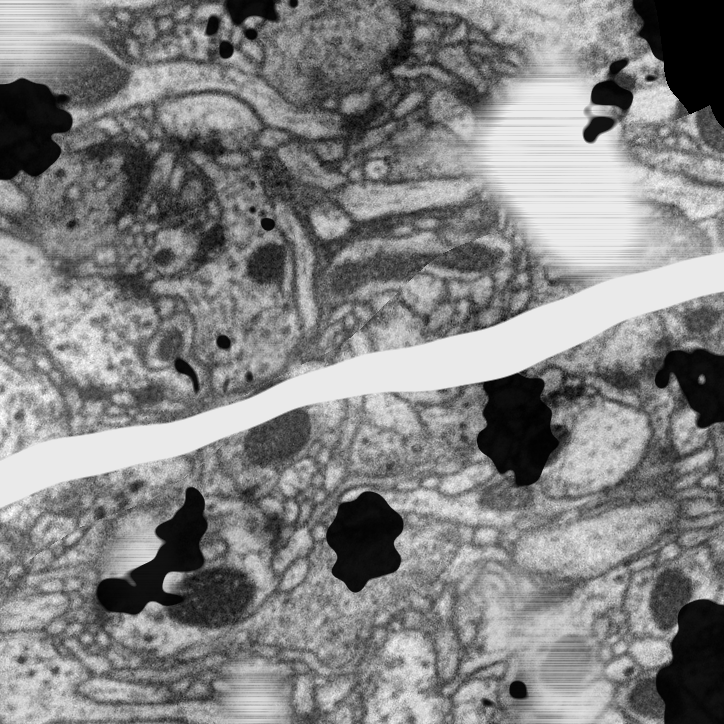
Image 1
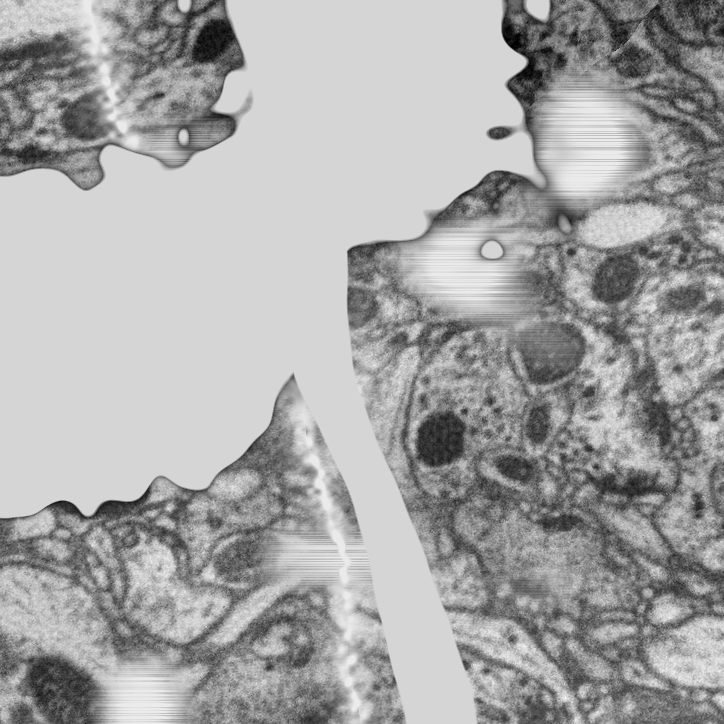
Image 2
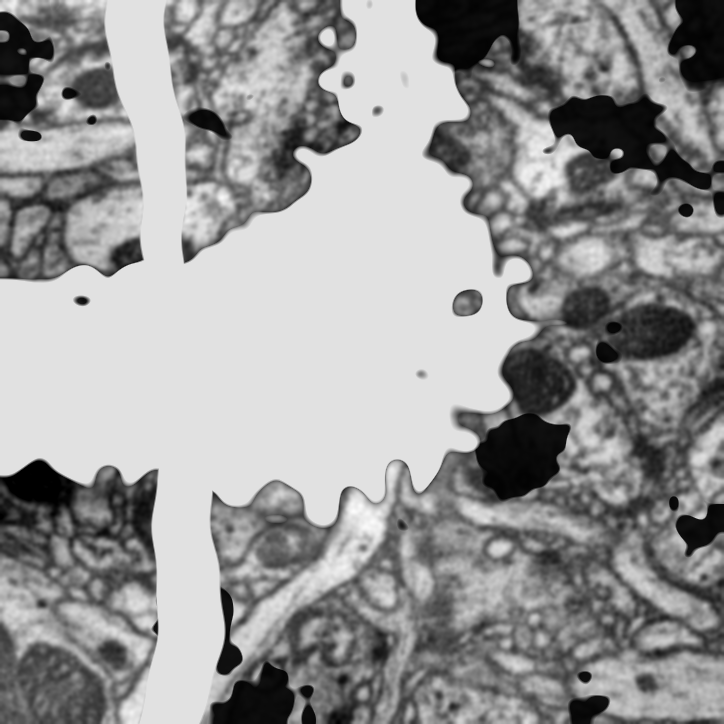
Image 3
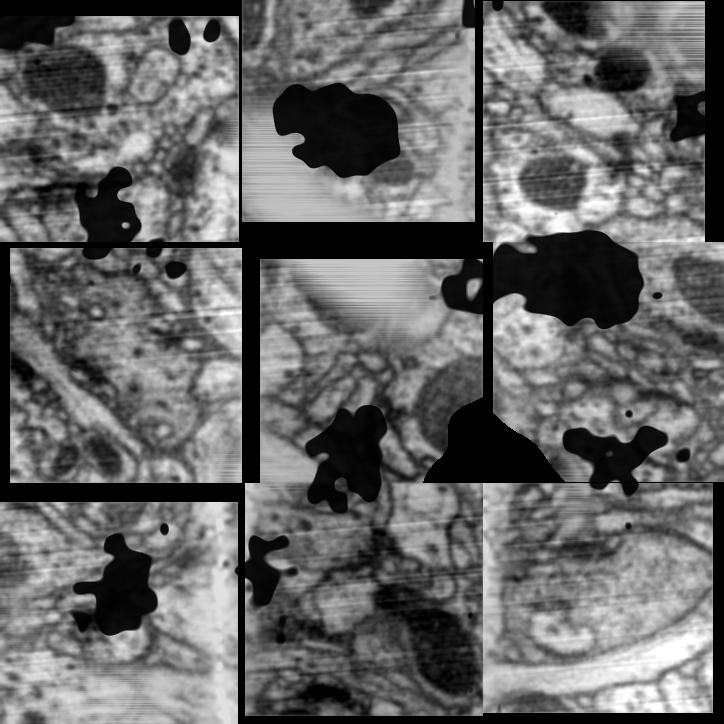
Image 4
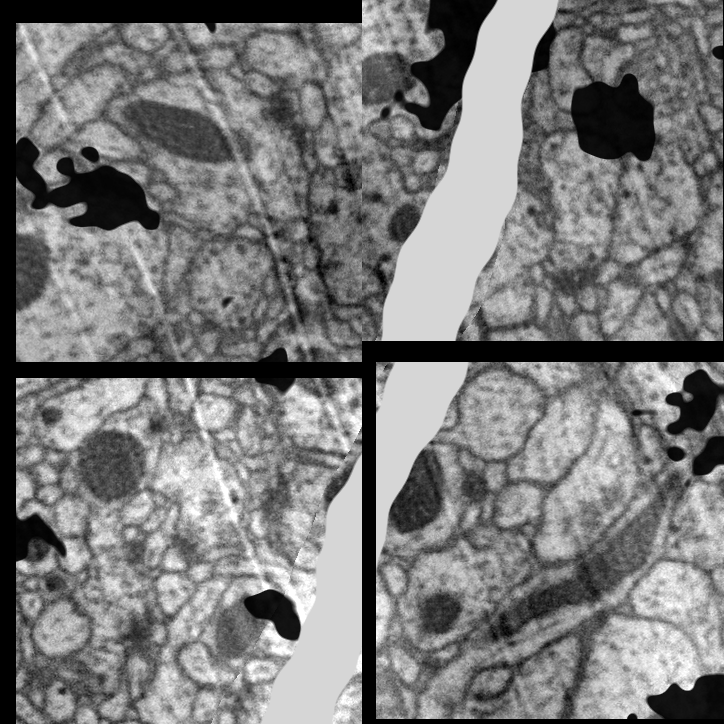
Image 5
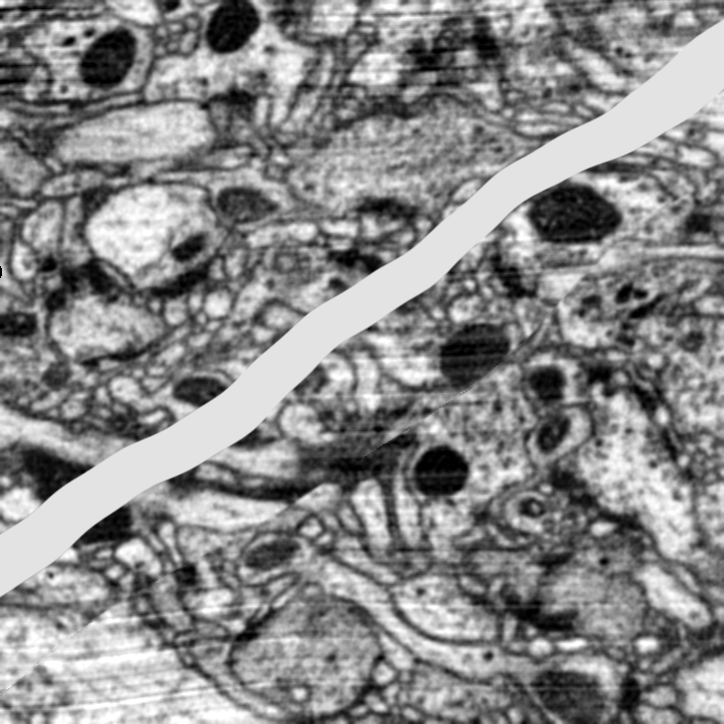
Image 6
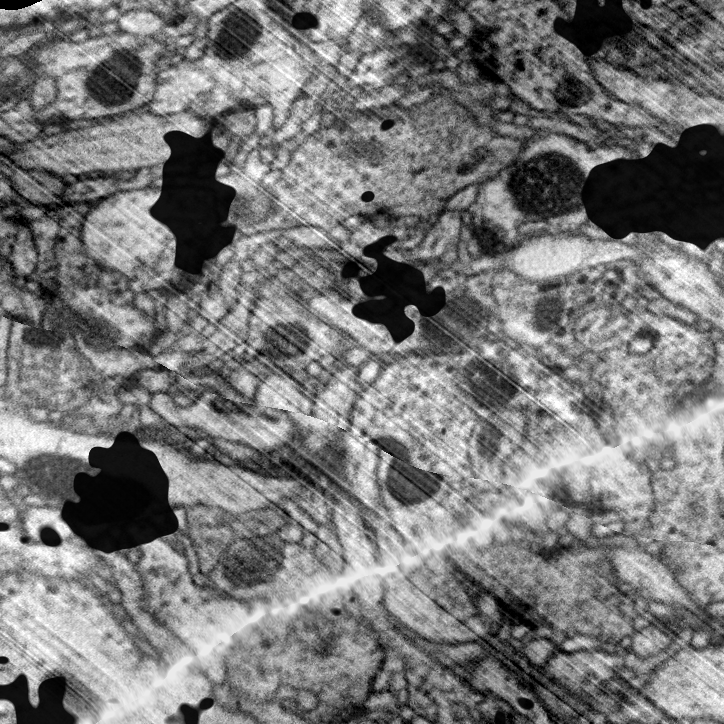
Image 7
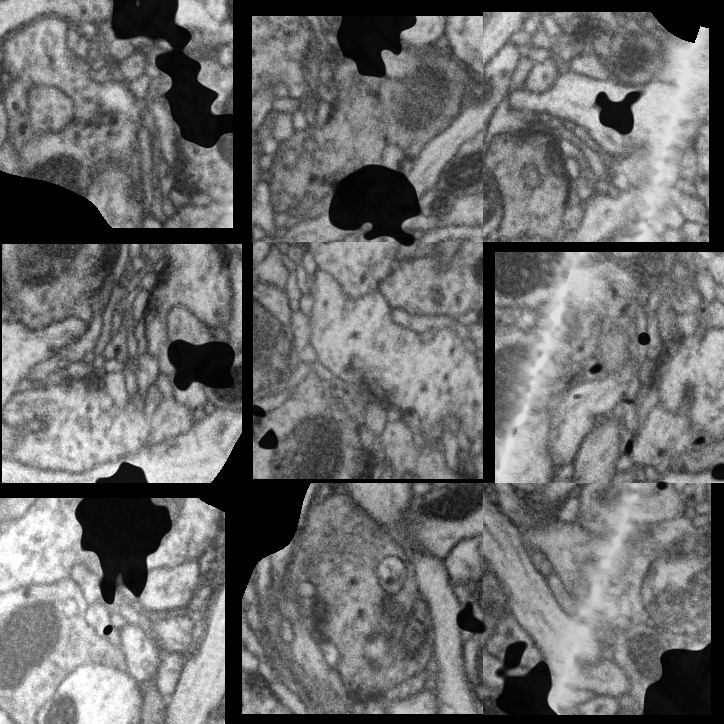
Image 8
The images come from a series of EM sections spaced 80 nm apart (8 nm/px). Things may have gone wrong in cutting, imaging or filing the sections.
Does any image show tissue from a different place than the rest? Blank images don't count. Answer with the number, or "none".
5

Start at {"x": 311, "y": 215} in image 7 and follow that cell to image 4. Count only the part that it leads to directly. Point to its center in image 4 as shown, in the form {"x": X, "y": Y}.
{"x": 705, "y": 274}

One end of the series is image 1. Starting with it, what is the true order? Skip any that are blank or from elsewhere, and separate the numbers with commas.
1, 6, 7, 2, 4, 3, 8

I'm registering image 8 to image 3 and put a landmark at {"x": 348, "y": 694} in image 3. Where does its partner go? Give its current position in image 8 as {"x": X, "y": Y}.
{"x": 333, "y": 640}

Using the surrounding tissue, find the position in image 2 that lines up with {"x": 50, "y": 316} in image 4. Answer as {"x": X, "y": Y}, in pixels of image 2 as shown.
{"x": 625, "y": 549}

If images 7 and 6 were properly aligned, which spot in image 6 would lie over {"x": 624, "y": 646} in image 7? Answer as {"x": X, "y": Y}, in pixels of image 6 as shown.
{"x": 627, "y": 651}

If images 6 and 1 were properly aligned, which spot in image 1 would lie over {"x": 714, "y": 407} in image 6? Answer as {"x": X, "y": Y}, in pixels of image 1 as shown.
{"x": 18, "y": 398}

